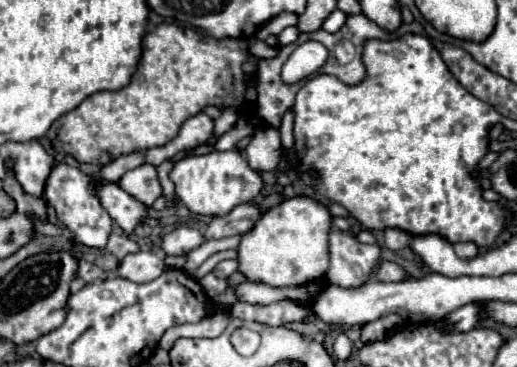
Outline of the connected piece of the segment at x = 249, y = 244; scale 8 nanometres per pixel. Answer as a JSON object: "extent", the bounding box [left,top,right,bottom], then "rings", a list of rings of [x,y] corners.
{"extent":[238,196,332,286],"rings":[[[294,196],[272,206],[250,230],[242,236],[238,246],[240,272],[250,282],[264,282],[268,286],[298,286],[328,270],[328,234],[332,228],[332,214],[326,204],[310,196]]]}

